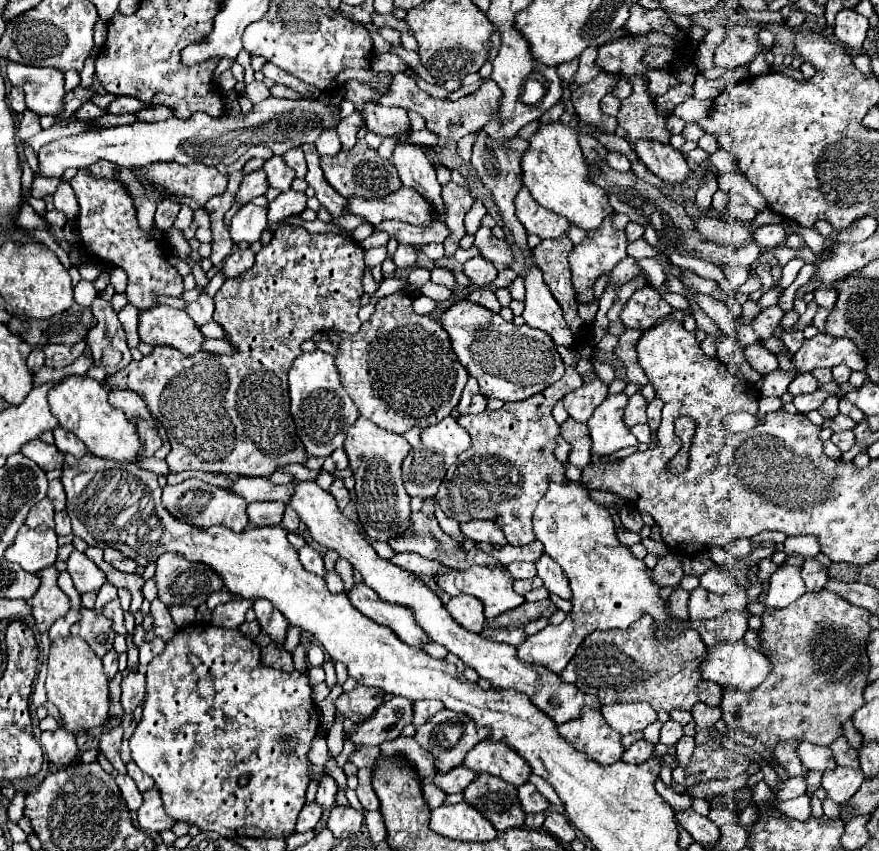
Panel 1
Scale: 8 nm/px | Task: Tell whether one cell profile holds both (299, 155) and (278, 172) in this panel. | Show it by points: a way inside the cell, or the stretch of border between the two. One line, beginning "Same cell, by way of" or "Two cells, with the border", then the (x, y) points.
Two cells, with the border (282, 156), (284, 158), (285, 164), (289, 166), (289, 168), (292, 168), (294, 170), (296, 177)

